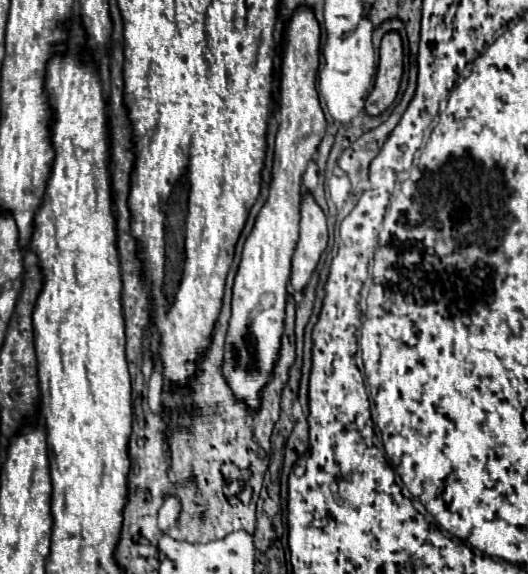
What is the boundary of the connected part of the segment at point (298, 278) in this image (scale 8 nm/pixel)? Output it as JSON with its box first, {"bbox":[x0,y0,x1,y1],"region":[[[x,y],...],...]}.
{"bbox":[290,187,328,291],"region":[[[302,187],[300,237],[296,251],[292,255],[292,277],[290,277],[290,285],[296,291],[302,291],[306,287],[326,245],[328,245],[326,215],[320,209],[320,205],[314,201],[312,193],[306,187]]]}

